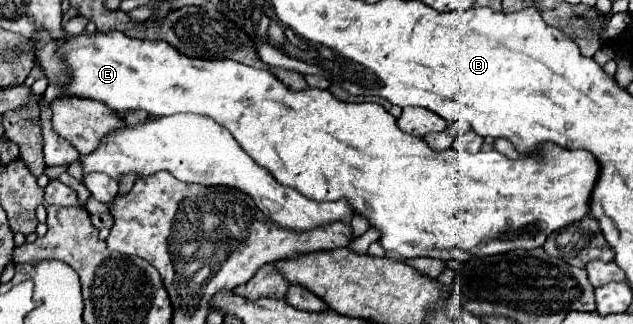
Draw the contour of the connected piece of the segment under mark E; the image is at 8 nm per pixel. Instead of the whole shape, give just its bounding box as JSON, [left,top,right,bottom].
[30,28,600,262]

